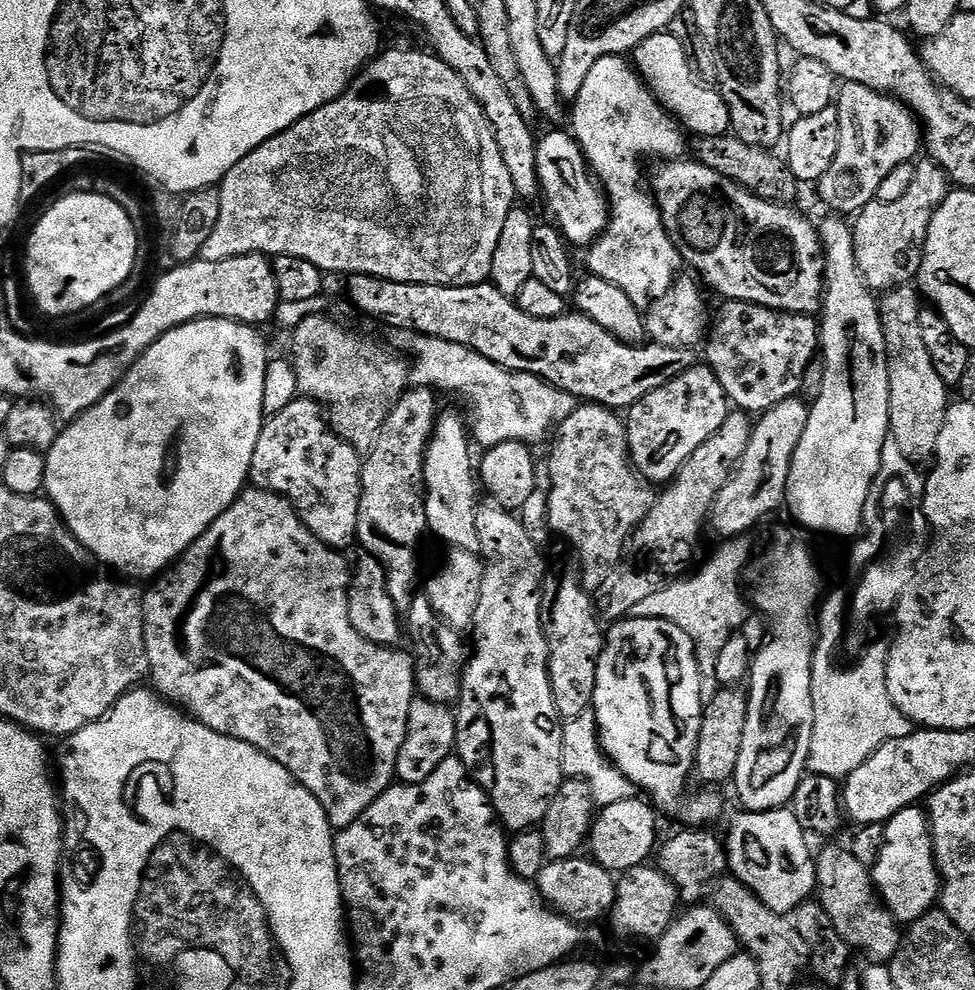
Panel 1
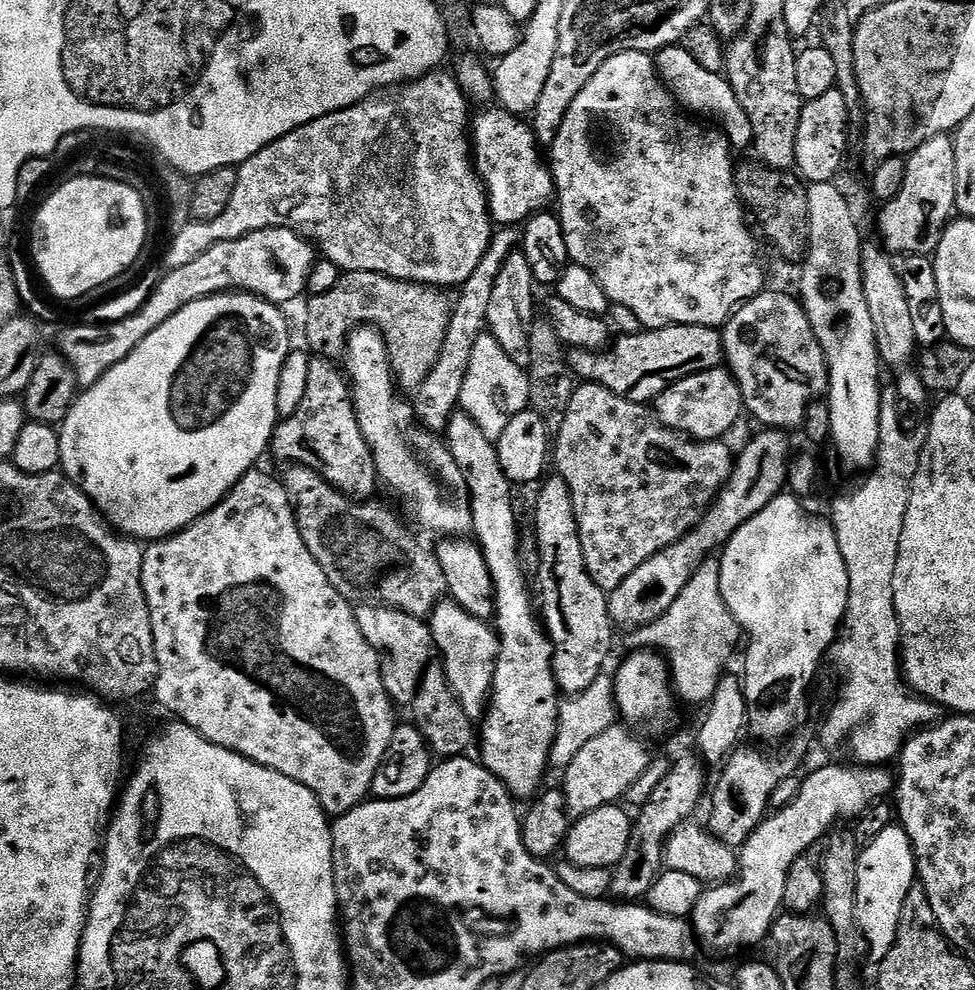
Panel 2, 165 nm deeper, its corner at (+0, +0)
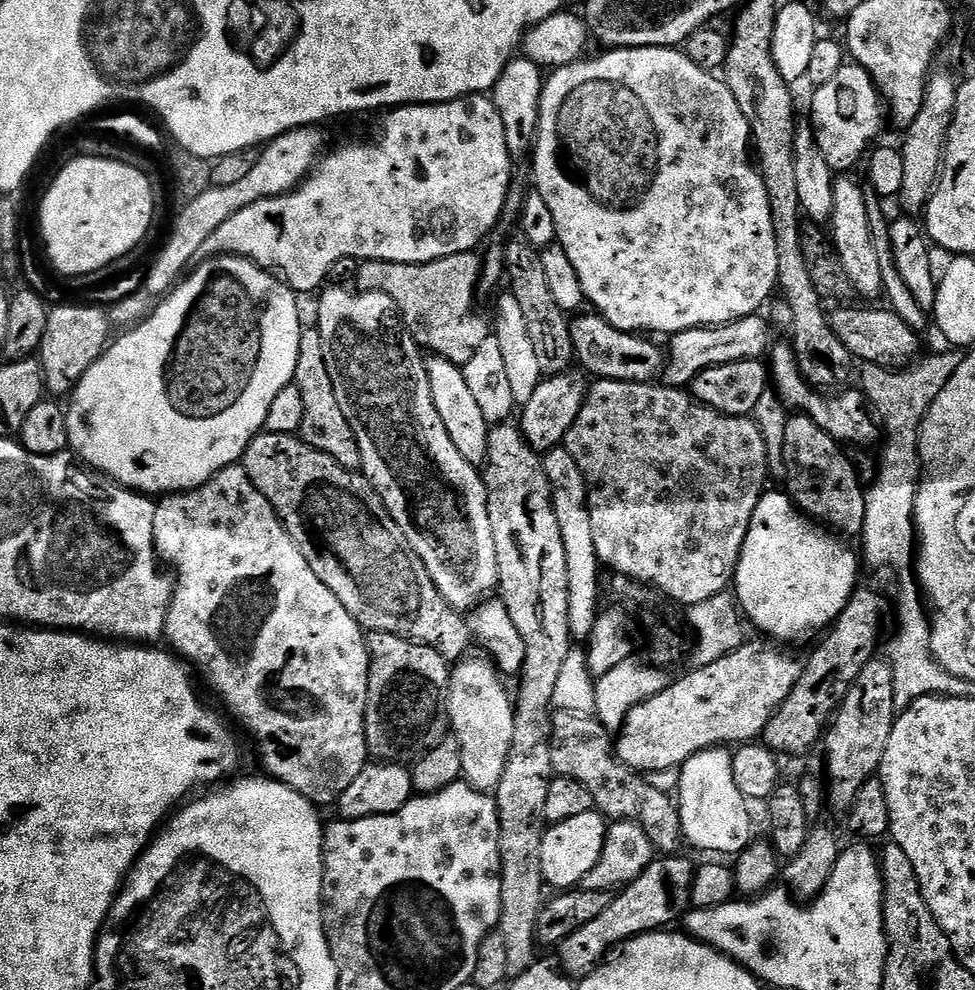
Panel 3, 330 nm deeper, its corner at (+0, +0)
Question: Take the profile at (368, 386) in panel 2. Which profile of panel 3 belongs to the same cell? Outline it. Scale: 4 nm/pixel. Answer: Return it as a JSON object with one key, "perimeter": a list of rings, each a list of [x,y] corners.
{"perimeter":[[[344,286],[325,287],[319,293],[320,305],[316,308],[315,323],[322,334],[322,350],[326,350],[326,370],[330,370],[330,379],[334,381],[334,395],[338,398],[338,406],[342,406],[342,414],[346,414],[346,422],[350,422],[350,430],[354,430],[354,438],[358,442],[360,451],[360,462],[362,465],[362,475],[372,484],[372,488],[380,495],[390,518],[402,530],[406,542],[422,558],[422,566],[430,574],[438,594],[442,596],[450,607],[457,612],[464,614],[476,607],[481,600],[489,599],[497,591],[500,579],[498,578],[498,558],[494,550],[494,530],[490,530],[490,514],[488,513],[488,491],[484,485],[484,477],[481,469],[475,464],[466,462],[462,454],[454,446],[450,434],[446,434],[446,425],[442,423],[442,418],[438,415],[438,410],[434,407],[434,398],[430,394],[430,378],[428,377],[428,365],[422,355],[422,349],[416,343],[416,337],[406,327],[404,319],[400,317],[400,307],[390,298],[381,292],[361,292],[351,290],[347,292]]]}

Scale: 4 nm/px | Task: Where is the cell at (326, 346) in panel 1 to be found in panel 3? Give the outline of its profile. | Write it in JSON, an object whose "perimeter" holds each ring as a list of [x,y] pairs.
{"perimeter":[[[463,252],[425,264],[391,264],[385,260],[361,263],[354,284],[361,292],[381,292],[400,307],[416,343],[429,353],[463,365],[474,358],[478,346],[490,339],[490,324],[476,313],[482,260],[476,252]]]}

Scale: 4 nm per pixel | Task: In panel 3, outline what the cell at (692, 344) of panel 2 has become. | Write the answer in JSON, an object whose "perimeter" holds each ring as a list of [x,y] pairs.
{"perimeter":[[[763,315],[738,318],[729,324],[718,324],[715,328],[691,328],[671,333],[672,340],[666,344],[666,359],[662,369],[663,383],[670,388],[684,388],[691,385],[698,374],[711,368],[726,366],[730,362],[758,360],[767,357],[774,337],[763,320]]]}

